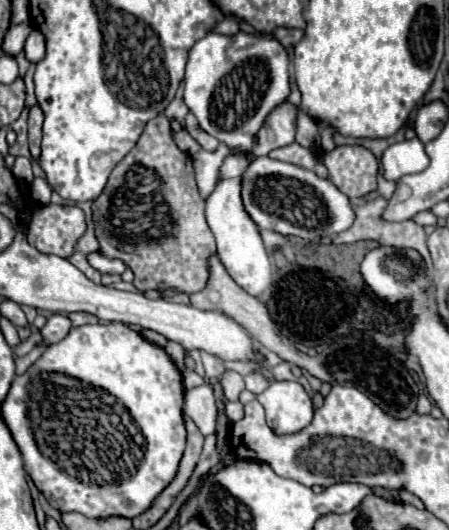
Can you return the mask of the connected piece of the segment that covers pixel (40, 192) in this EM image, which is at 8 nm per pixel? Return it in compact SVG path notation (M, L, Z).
M34 178L34 182L32 182L32 198L36 202L40 202L40 204L48 204L50 194L52 194L52 188L46 182L46 178Z

